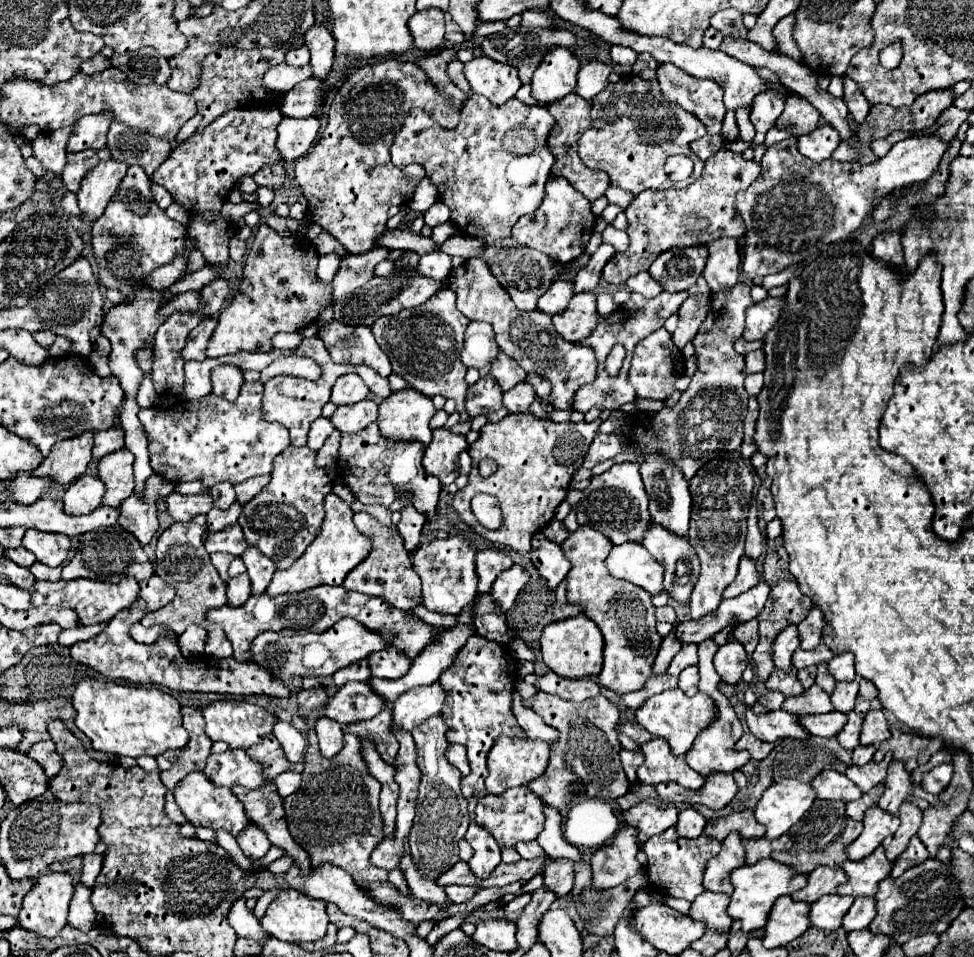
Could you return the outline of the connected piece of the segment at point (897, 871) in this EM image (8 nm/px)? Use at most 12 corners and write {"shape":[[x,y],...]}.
{"shape":[[913,836],[897,862],[893,862],[891,876],[897,878],[907,868],[929,858],[927,848]]}

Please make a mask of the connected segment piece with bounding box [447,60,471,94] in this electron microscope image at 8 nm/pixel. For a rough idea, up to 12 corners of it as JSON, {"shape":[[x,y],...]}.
{"shape":[[459,60],[447,64],[447,74],[459,90],[471,94]]}

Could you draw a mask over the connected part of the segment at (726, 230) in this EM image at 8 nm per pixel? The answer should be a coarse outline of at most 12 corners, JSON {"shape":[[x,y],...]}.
{"shape":[[721,148],[703,176],[645,190],[625,210],[629,250],[609,284],[649,270],[665,250],[741,238],[735,194],[761,166]]}

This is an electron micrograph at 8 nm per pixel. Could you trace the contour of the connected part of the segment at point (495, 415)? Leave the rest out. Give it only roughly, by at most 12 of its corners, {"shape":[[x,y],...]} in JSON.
{"shape":[[483,376],[467,392],[471,418],[503,420],[509,410],[493,376]]}

